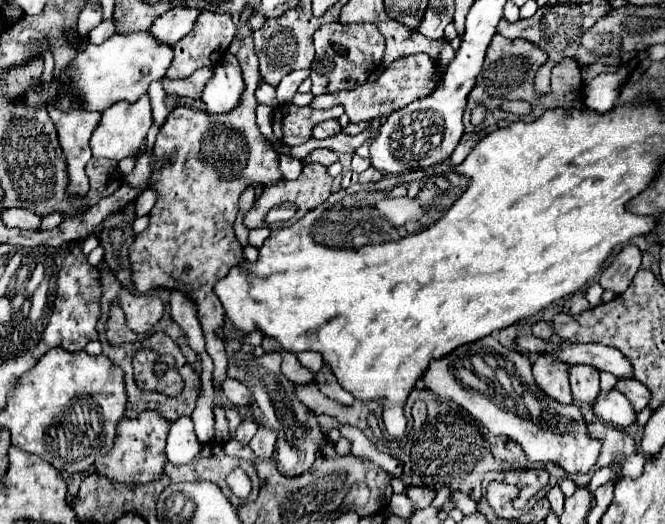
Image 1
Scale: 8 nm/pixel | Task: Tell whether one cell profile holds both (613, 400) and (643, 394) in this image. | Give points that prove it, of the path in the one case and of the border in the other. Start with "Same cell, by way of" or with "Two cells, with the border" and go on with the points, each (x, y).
Two cells, with the border (615, 388), (618, 391), (621, 391), (630, 400), (631, 406), (637, 412)

